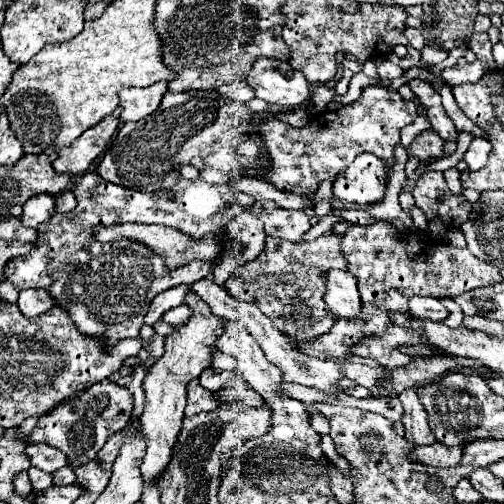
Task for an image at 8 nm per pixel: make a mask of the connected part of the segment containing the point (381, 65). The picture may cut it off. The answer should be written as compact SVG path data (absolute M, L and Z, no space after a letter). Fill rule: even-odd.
M382 60L382 62L378 62L378 76L380 76L382 80L400 78L400 76L402 76L402 68L396 66L396 64L390 62L390 60Z

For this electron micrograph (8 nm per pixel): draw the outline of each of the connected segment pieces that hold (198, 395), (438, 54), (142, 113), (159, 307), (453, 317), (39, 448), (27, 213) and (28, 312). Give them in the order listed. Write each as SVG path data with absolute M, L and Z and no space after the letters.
M196 378L194 382L188 382L188 404L184 410L186 416L198 414L198 412L210 412L210 410L216 410L218 406L222 406L222 402L216 400L214 392L202 388Z
M428 44L422 48L422 64L418 64L418 68L426 68L426 64L438 64L442 60L446 60L448 52L442 50L436 44Z
M158 82L146 88L124 88L118 92L120 96L120 106L122 106L122 114L120 120L128 122L128 120L142 120L148 114L152 114L158 106L160 100L166 92L166 82Z
M174 286L174 288L170 288L170 290L166 290L166 292L160 292L160 294L150 302L150 310L146 312L144 324L152 326L152 324L156 324L156 322L162 318L162 314L164 314L166 310L184 304L184 296L186 296L188 290L190 290L188 286Z
M444 297L439 300L443 306L447 306L449 311L449 316L443 321L444 324L450 327L459 326L464 318L464 314L460 306L458 306L458 304L456 304L453 299L448 297Z
M46 444L26 446L26 456L30 458L32 466L36 466L36 468L48 472L48 474L66 466L66 456L58 448L52 448L52 446L46 446Z
M40 194L30 198L26 202L24 212L22 212L22 224L28 228L38 228L42 222L50 220L50 216L56 212L54 208L54 196L50 194Z
M28 288L28 290L20 292L20 298L16 304L24 316L36 318L36 316L44 314L46 310L50 310L56 302L54 302L54 298L50 298L50 292L46 292L46 290Z

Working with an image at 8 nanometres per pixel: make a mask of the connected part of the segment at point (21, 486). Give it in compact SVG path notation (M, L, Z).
M22 472L22 474L18 474L18 476L14 478L14 488L16 488L16 492L18 492L22 498L26 498L26 496L32 492L32 484L30 484L30 478L28 478L26 472Z

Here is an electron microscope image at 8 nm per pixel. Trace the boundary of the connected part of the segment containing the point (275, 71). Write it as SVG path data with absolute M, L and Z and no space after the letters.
M258 58L248 74L248 86L256 98L286 108L300 106L310 98L310 84L304 74L276 58Z

